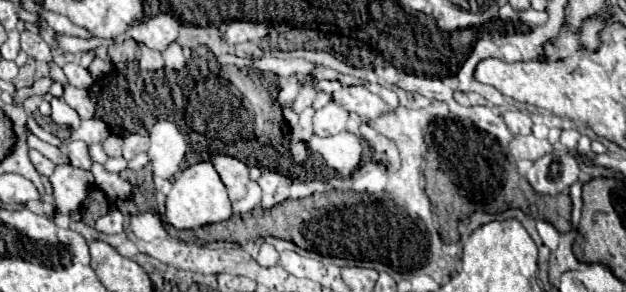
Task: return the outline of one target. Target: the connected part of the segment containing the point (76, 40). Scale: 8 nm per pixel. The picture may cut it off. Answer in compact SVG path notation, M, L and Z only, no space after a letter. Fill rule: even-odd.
M56 33L56 41L64 53L86 53L86 51L94 51L96 47L110 45L110 41L100 39L100 37L84 39L84 37L70 37L70 35L60 35L60 33Z

